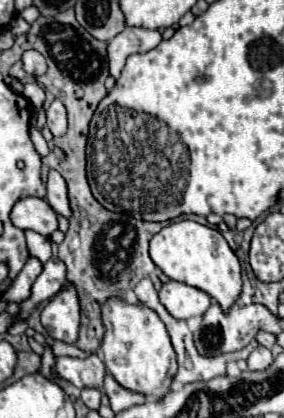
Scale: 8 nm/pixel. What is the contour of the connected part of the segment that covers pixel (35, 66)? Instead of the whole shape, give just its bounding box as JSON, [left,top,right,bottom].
[22,50,46,78]

